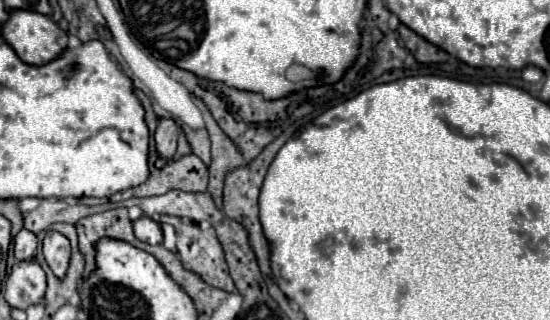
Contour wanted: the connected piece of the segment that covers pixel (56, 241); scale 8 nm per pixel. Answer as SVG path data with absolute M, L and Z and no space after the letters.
M48 231L44 237L44 257L54 275L64 277L70 259L70 241L56 231Z

